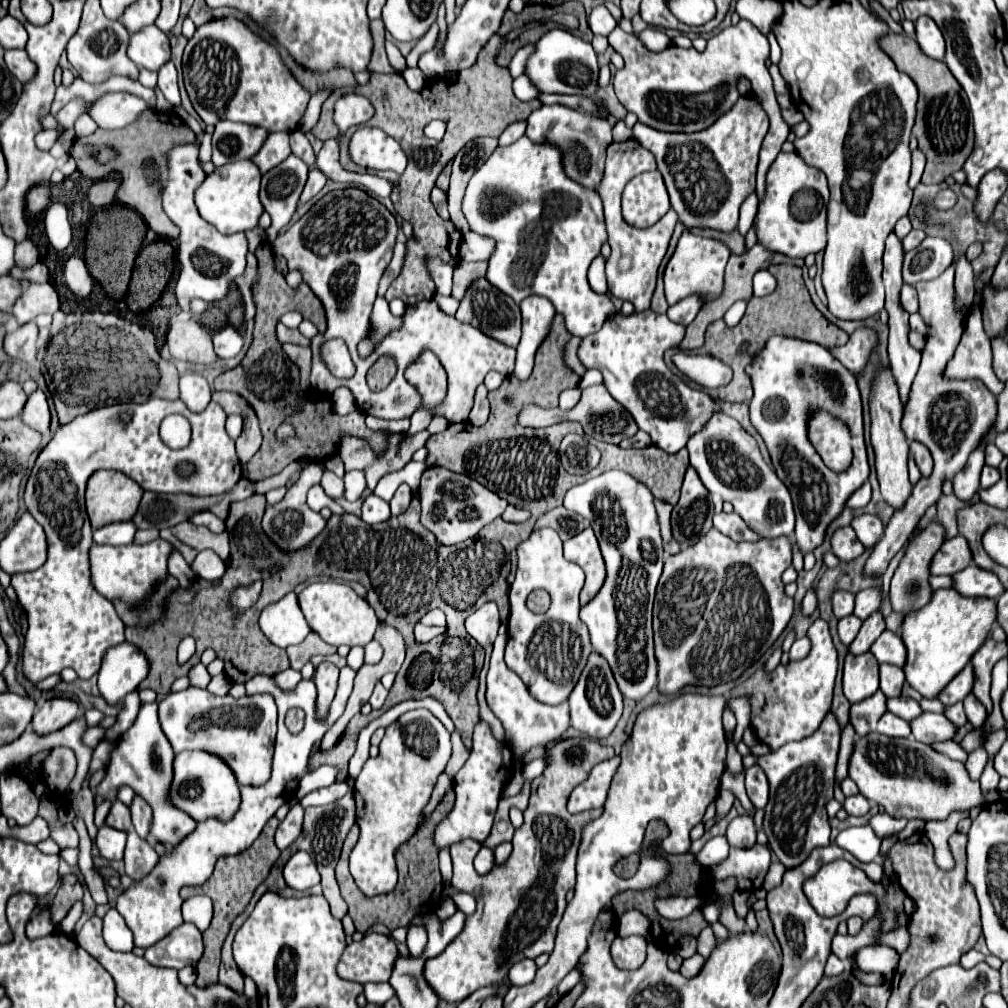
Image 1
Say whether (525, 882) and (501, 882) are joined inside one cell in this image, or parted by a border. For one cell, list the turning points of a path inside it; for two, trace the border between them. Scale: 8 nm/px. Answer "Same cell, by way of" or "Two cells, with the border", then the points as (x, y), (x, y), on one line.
Same cell, by way of (513, 880)

